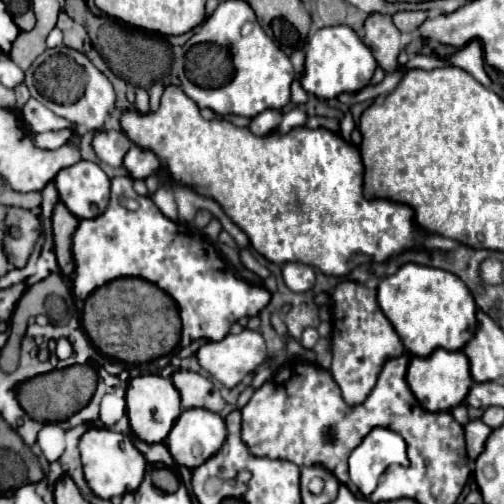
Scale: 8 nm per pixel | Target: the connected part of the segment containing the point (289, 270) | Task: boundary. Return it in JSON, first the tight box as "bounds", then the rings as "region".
{"bounds":[283,262,315,292],"region":[[[287,262],[283,264],[283,280],[285,280],[285,286],[293,292],[305,292],[305,290],[311,290],[313,284],[315,284],[315,272],[311,266],[307,264],[301,264],[301,262]]]}

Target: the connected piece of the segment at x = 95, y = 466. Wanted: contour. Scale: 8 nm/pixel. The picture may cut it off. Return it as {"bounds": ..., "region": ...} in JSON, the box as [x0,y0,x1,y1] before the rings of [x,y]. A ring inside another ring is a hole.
{"bounds":[79,428,147,500],"region":[[[89,428],[79,440],[79,450],[85,470],[85,480],[89,488],[95,492],[95,496],[109,500],[113,496],[123,496],[139,488],[147,462],[143,460],[143,454],[131,444],[127,436],[107,428]]]}

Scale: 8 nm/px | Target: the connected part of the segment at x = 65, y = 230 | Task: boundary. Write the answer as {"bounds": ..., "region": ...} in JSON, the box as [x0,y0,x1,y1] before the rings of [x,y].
{"bounds":[53,202,79,274],"region":[[[57,202],[53,208],[53,242],[55,242],[55,256],[61,268],[61,274],[73,274],[73,256],[71,256],[71,236],[77,228],[79,220],[65,208],[63,202]]]}

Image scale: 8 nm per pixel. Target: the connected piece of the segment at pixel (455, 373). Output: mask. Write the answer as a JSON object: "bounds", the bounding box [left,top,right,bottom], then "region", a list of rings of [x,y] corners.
{"bounds":[407,348,473,412],"region":[[[445,348],[433,350],[429,356],[411,356],[411,364],[407,368],[407,382],[419,404],[429,412],[449,412],[457,404],[461,404],[473,384],[469,374],[467,356],[461,350],[449,352]]]}

